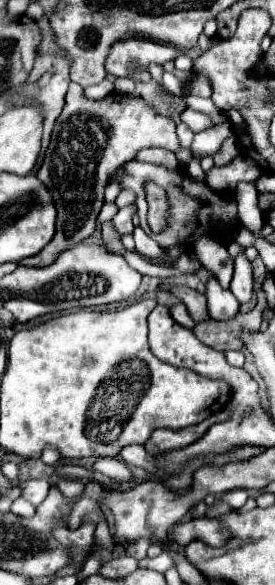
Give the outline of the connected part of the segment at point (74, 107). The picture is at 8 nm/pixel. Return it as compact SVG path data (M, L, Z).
M77 84L69 86L65 108L55 122L51 144L45 152L45 160L37 172L55 200L57 206L57 232L53 240L35 256L23 258L19 266L49 266L61 250L75 246L89 238L95 230L97 214L103 206L103 190L107 178L123 164L137 156L143 148L165 148L171 152L179 150L175 134L175 122L167 116L159 116L143 100L111 92L101 100L89 100L83 88Z

